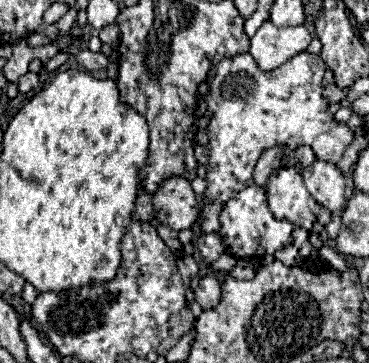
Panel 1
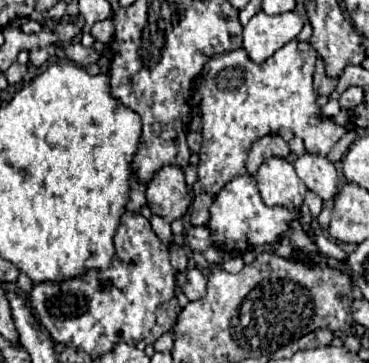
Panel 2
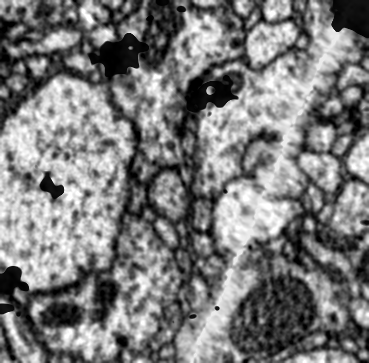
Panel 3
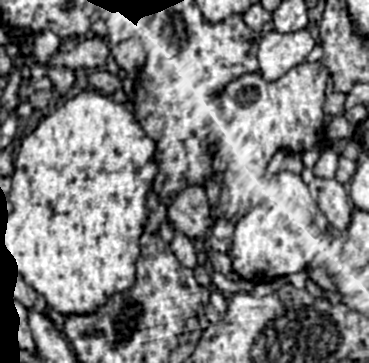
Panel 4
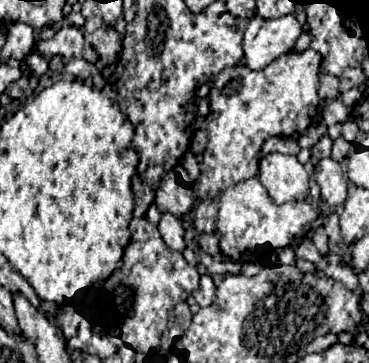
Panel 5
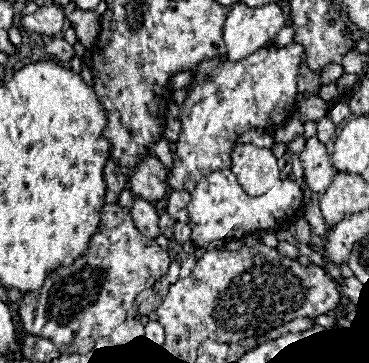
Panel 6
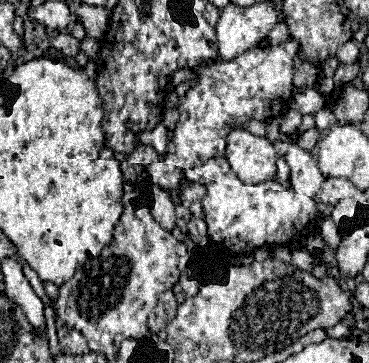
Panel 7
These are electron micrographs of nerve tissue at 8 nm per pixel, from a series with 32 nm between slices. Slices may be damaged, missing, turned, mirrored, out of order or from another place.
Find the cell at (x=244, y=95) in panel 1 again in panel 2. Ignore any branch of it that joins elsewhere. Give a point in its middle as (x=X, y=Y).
(x=240, y=102)

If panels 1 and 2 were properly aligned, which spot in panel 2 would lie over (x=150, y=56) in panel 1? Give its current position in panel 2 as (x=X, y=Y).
(x=143, y=53)

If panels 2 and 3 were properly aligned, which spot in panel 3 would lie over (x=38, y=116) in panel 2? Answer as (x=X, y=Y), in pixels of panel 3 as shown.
(x=43, y=124)

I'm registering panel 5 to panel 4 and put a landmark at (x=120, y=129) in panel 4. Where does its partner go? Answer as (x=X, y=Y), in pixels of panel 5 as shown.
(x=101, y=112)

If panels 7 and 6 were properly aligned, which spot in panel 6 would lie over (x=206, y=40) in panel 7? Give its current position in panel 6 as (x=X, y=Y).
(x=211, y=43)

